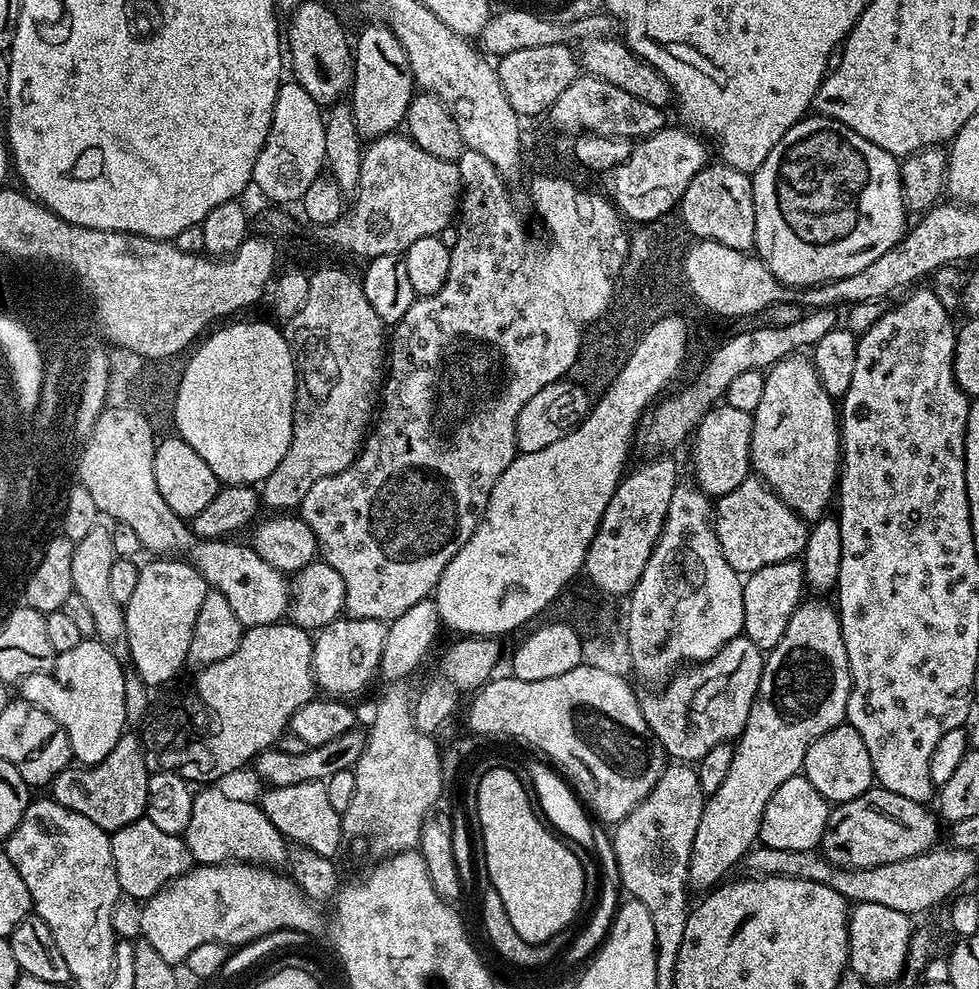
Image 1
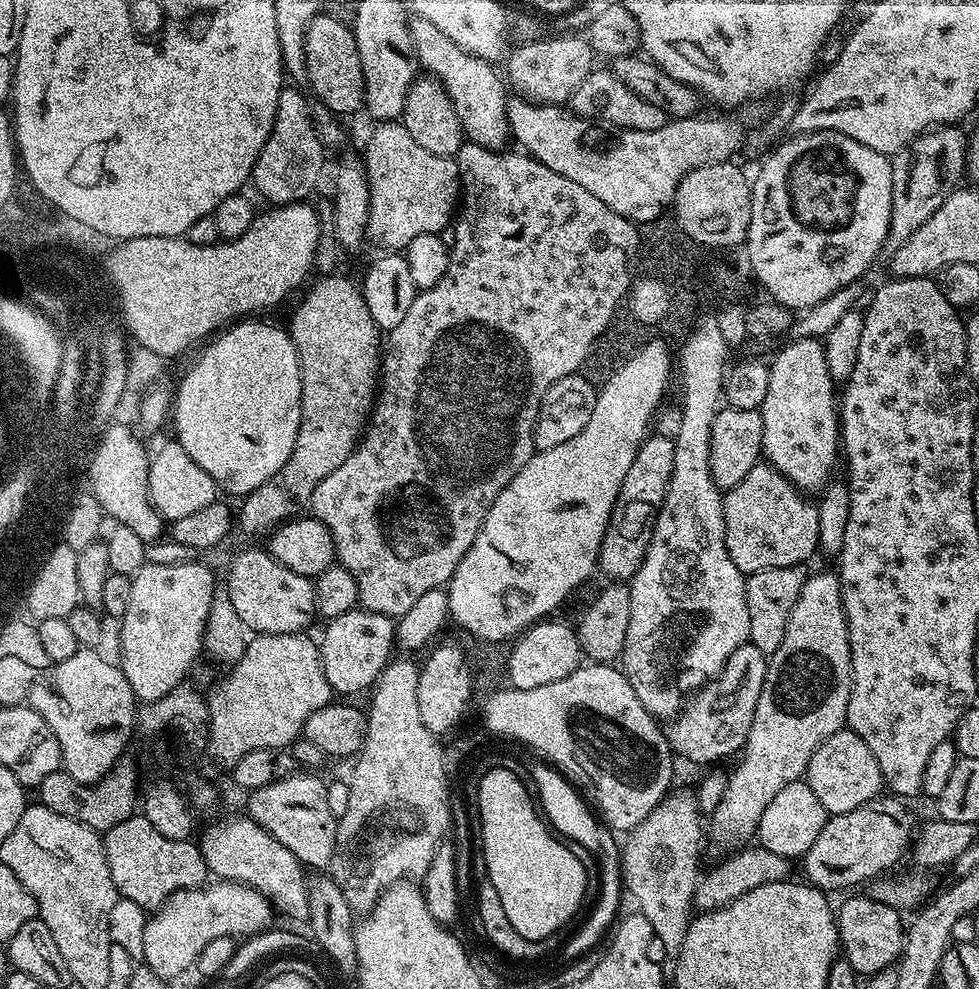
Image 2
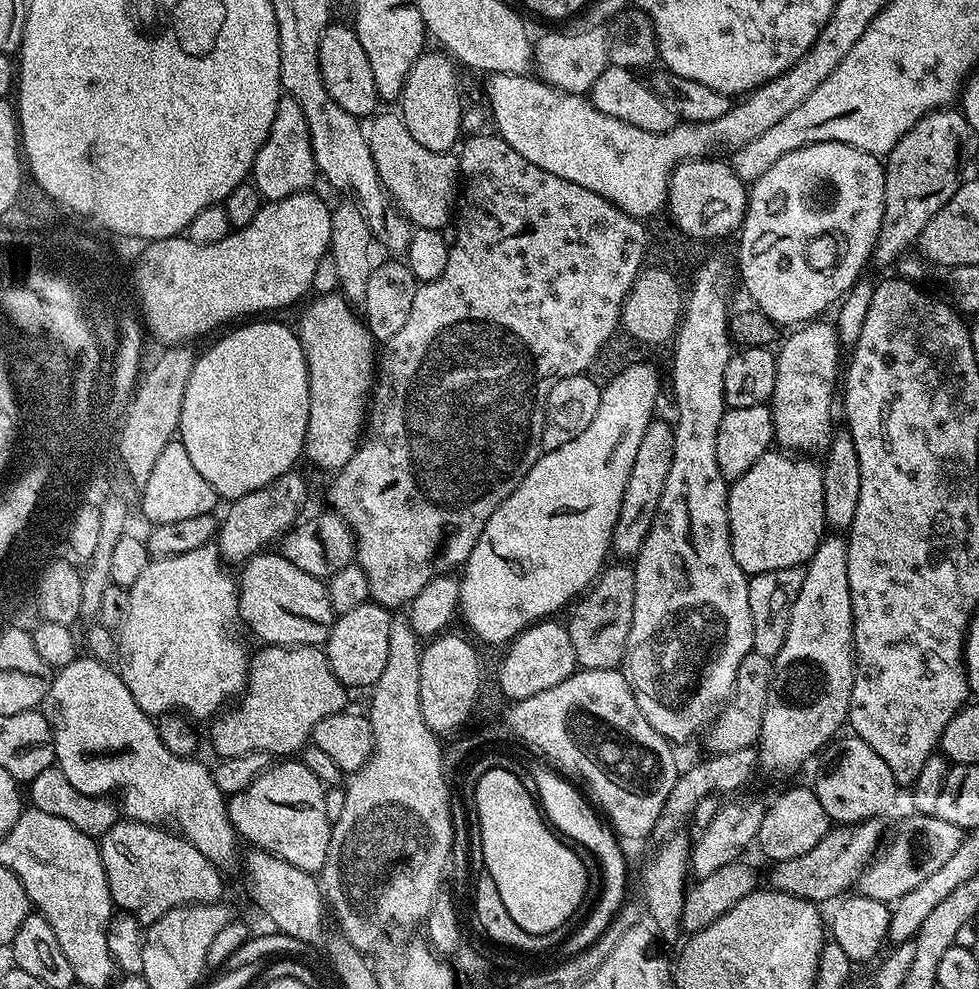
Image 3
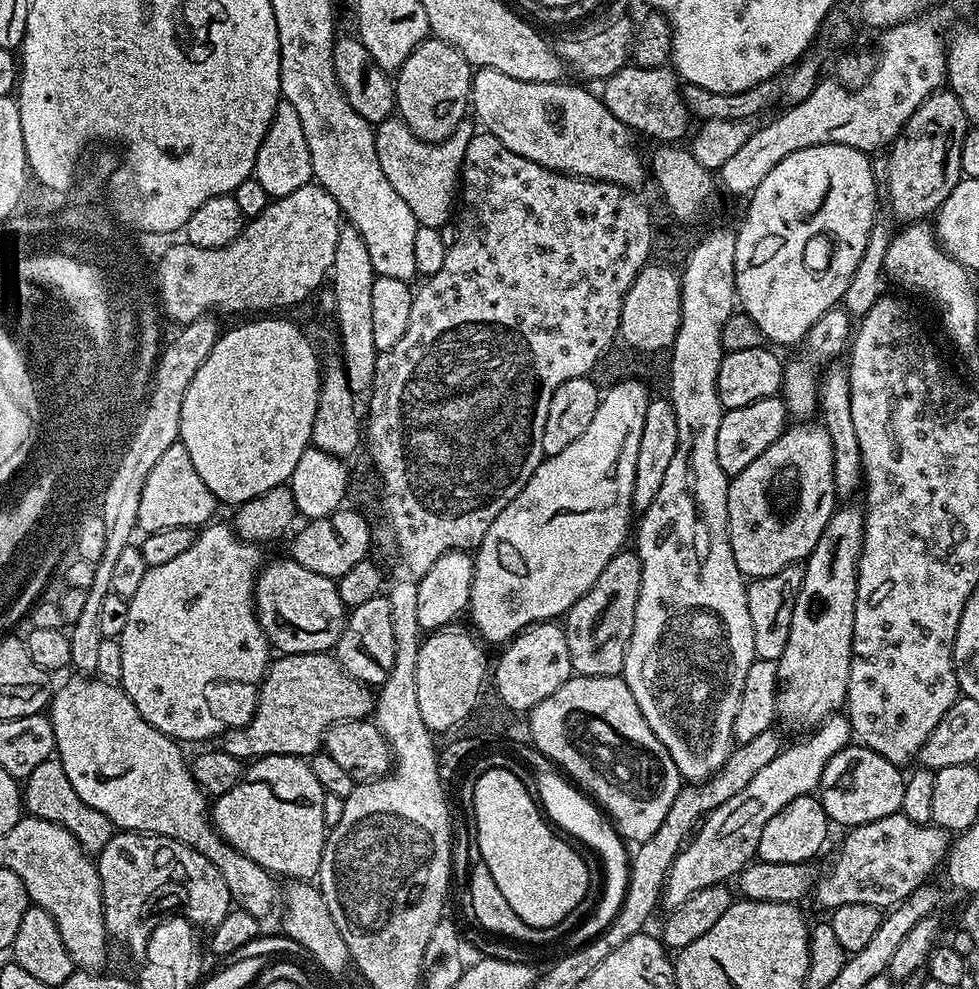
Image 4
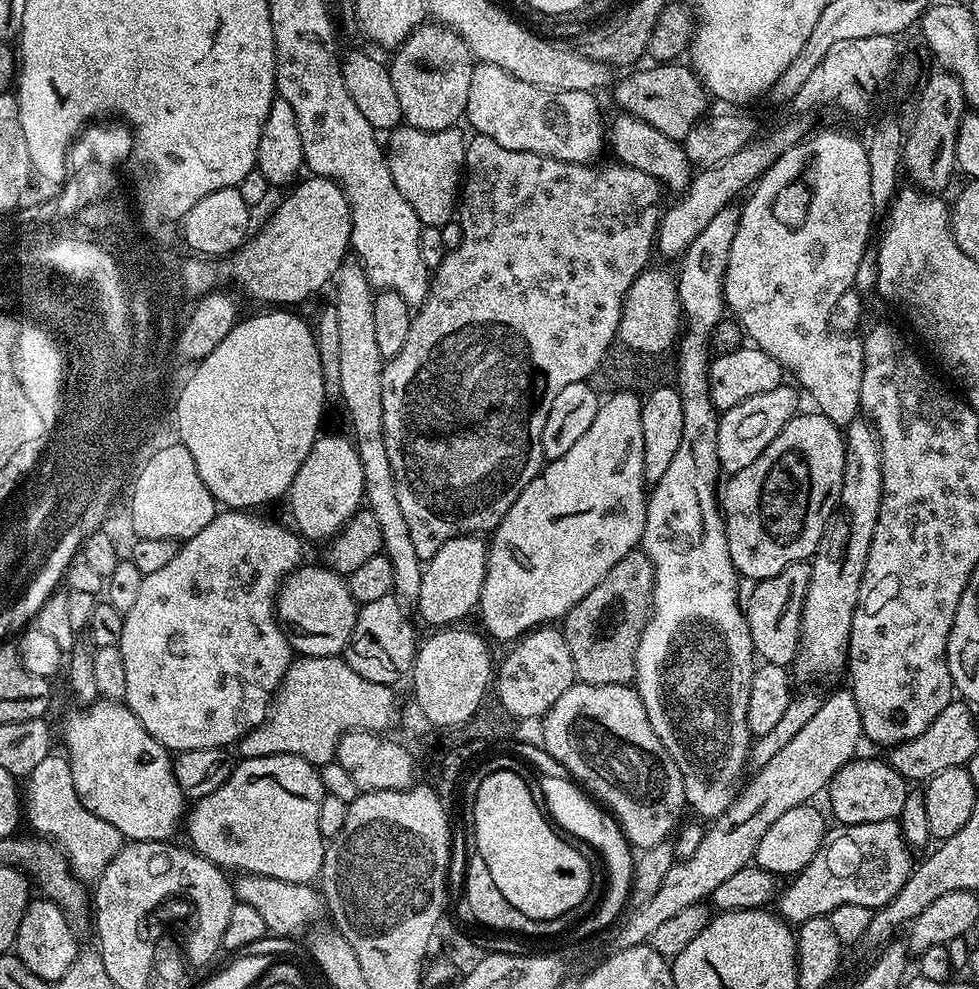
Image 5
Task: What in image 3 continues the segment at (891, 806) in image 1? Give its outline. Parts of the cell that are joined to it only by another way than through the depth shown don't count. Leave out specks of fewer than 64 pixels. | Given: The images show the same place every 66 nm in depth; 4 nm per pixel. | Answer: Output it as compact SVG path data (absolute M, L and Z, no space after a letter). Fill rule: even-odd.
M883 819L860 820L857 824L841 824L829 827L828 833L814 846L798 858L778 860L771 865L768 880L777 892L794 894L813 902L843 897L855 885L862 870L876 855L886 836ZM881 839L881 840L880 840ZM848 888L848 889L847 889ZM836 896L836 897L835 897Z

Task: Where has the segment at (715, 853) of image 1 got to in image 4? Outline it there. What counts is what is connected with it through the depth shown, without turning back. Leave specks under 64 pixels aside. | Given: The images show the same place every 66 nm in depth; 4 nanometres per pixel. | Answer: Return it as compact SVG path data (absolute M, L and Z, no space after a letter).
M852 502L837 507L832 513L822 538L808 555L802 586L794 602L794 618L790 618L790 638L786 638L786 650L782 650L776 661L778 682L776 683L776 715L779 723L793 724L796 728L811 730L829 716L839 713L845 707L850 682L852 661L852 639L854 638L854 606L858 590L858 558L864 537L864 513Z

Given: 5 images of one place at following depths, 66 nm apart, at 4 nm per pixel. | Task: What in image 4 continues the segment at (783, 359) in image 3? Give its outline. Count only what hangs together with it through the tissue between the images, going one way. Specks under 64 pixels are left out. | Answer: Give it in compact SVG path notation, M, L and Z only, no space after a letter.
M840 306L831 308L826 314L822 314L822 318L818 318L818 322L814 322L814 326L810 326L810 330L805 334L802 341L802 348L805 348L808 353L805 356L796 356L792 361L789 359L784 366L782 399L788 407L789 417L812 418L817 415L820 402L822 368L819 368L816 363L819 360L832 360L835 356L842 355L841 357L843 357L853 335L853 317L848 315L844 308Z

